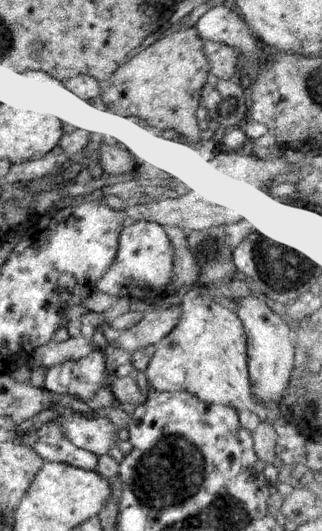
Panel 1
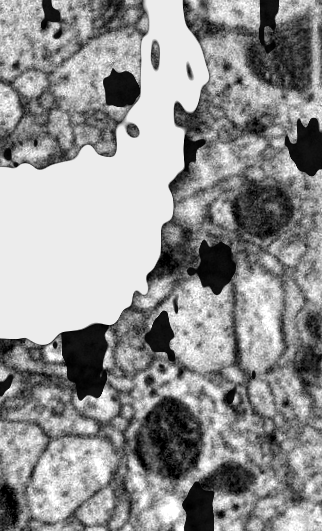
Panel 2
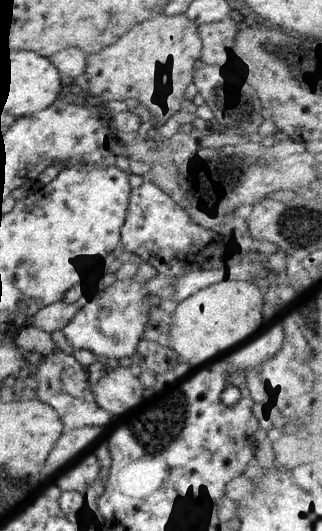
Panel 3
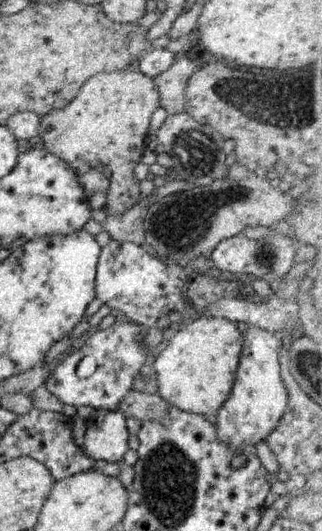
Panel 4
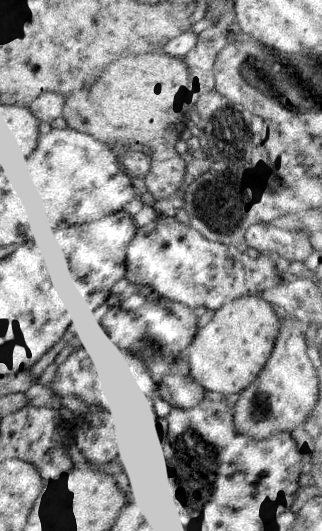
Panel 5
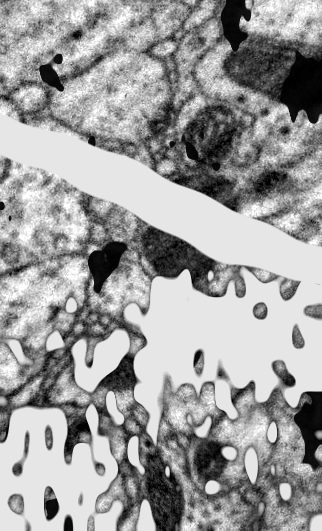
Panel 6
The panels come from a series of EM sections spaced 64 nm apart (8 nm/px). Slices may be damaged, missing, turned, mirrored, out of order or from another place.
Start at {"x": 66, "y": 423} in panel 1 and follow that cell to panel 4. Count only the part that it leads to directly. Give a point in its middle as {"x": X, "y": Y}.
{"x": 107, "y": 436}

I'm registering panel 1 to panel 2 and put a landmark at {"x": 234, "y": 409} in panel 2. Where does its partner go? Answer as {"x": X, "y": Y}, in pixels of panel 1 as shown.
{"x": 238, "y": 447}

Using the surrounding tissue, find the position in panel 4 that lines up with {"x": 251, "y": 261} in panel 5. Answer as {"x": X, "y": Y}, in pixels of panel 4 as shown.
{"x": 219, "y": 280}

